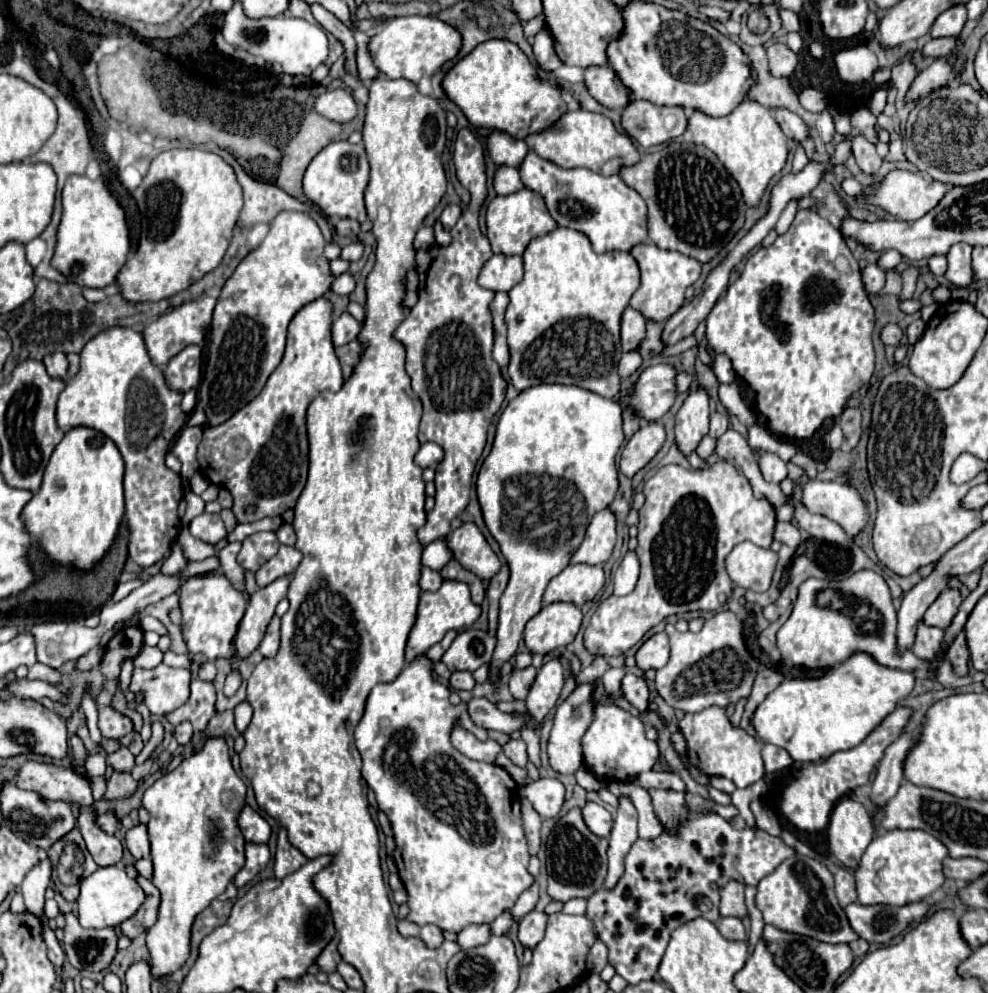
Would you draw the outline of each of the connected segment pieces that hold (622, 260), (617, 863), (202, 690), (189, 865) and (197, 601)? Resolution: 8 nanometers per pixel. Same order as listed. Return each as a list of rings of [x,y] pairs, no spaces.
[[[556,227],[546,235],[534,237],[524,249],[522,259],[524,277],[510,289],[510,303],[504,315],[508,325],[508,373],[512,385],[518,391],[524,391],[540,383],[564,383],[614,399],[620,393],[620,317],[628,307],[632,293],[640,287],[640,269],[636,259],[624,251],[598,255],[592,251],[592,245],[584,233],[568,227]]]
[[[618,797],[618,809],[616,809],[614,827],[610,833],[610,847],[608,847],[608,861],[610,869],[606,875],[604,889],[614,889],[616,881],[620,881],[624,873],[624,857],[628,855],[628,849],[638,839],[638,811],[630,797]]]
[[[194,679],[192,681],[192,695],[190,695],[190,699],[182,707],[178,707],[176,711],[168,713],[166,719],[172,725],[180,725],[182,721],[190,721],[196,731],[204,731],[208,721],[216,713],[214,703],[216,703],[214,685],[210,681]]]
[[[222,737],[208,739],[200,751],[184,759],[174,771],[166,773],[152,787],[146,789],[142,807],[150,813],[148,835],[152,843],[152,861],[154,861],[152,883],[160,891],[158,921],[146,931],[146,943],[152,955],[154,977],[162,977],[184,965],[184,961],[190,955],[190,931],[194,917],[200,911],[204,911],[212,899],[224,893],[228,883],[234,879],[234,875],[244,867],[246,841],[236,823],[244,805],[246,805],[246,785],[236,775],[230,763],[228,745]]]
[[[208,573],[192,577],[180,589],[180,611],[182,611],[182,635],[190,653],[204,653],[210,659],[232,659],[234,637],[246,611],[246,601],[230,581],[220,573]]]

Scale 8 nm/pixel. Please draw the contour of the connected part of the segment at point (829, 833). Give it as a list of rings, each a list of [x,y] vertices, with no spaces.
[[[842,797],[832,809],[826,829],[826,843],[832,855],[854,871],[872,839],[874,825],[868,811],[852,797]]]

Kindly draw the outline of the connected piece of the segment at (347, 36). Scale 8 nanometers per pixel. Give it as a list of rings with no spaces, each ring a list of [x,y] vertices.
[[[312,5],[312,13],[314,13],[314,19],[344,45],[344,53],[346,53],[344,69],[348,73],[352,73],[354,77],[358,77],[358,67],[356,67],[356,41],[354,41],[354,35],[350,31],[350,27],[346,27],[338,17],[334,17],[322,5]]]

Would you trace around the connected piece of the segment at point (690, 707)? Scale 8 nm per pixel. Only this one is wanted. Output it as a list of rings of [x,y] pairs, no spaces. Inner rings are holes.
[[[714,613],[698,633],[680,633],[672,623],[666,623],[666,633],[670,637],[670,659],[656,671],[656,689],[670,707],[694,713],[712,705],[736,705],[742,697],[750,697],[758,661],[754,661],[744,645],[742,621],[736,613]]]

